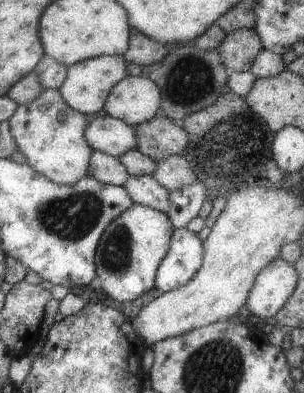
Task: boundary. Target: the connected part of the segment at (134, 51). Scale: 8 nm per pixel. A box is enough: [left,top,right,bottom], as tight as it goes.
[123,27,170,67]

